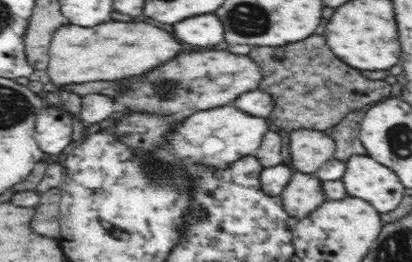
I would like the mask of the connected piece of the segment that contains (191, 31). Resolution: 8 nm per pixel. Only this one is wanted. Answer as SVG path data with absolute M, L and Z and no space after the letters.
M196 16L194 20L182 20L182 24L174 24L174 34L186 42L196 46L214 46L224 40L222 22L210 16Z

